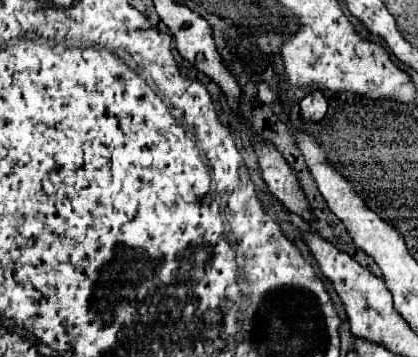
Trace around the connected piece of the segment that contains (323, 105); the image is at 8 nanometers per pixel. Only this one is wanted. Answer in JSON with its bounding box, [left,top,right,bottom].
[300,91,328,123]

